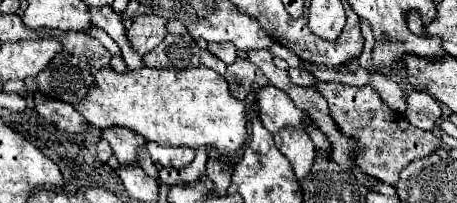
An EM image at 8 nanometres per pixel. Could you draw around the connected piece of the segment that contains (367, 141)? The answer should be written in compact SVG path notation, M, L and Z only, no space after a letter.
M318 82L312 84L312 88L328 100L330 116L338 130L358 144L354 152L356 166L380 182L394 186L404 166L408 166L416 158L432 154L434 148L440 146L440 138L436 138L432 132L412 126L404 118L404 114L396 114L394 110L390 110L370 84L354 88L336 82Z

